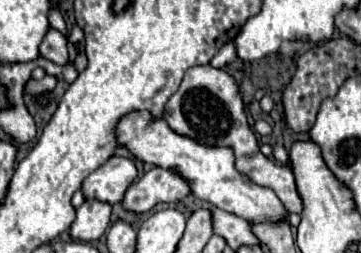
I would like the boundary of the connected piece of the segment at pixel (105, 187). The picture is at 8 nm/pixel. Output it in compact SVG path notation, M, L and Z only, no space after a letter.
M110 157L104 165L100 165L96 171L92 171L84 183L82 193L86 201L104 201L104 203L118 203L122 201L122 195L126 193L128 185L136 177L136 165L128 157Z

